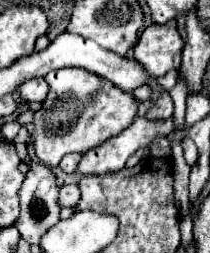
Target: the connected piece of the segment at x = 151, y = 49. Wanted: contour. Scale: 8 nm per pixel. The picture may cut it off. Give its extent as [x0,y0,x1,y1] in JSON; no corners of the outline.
[135,20,183,76]

